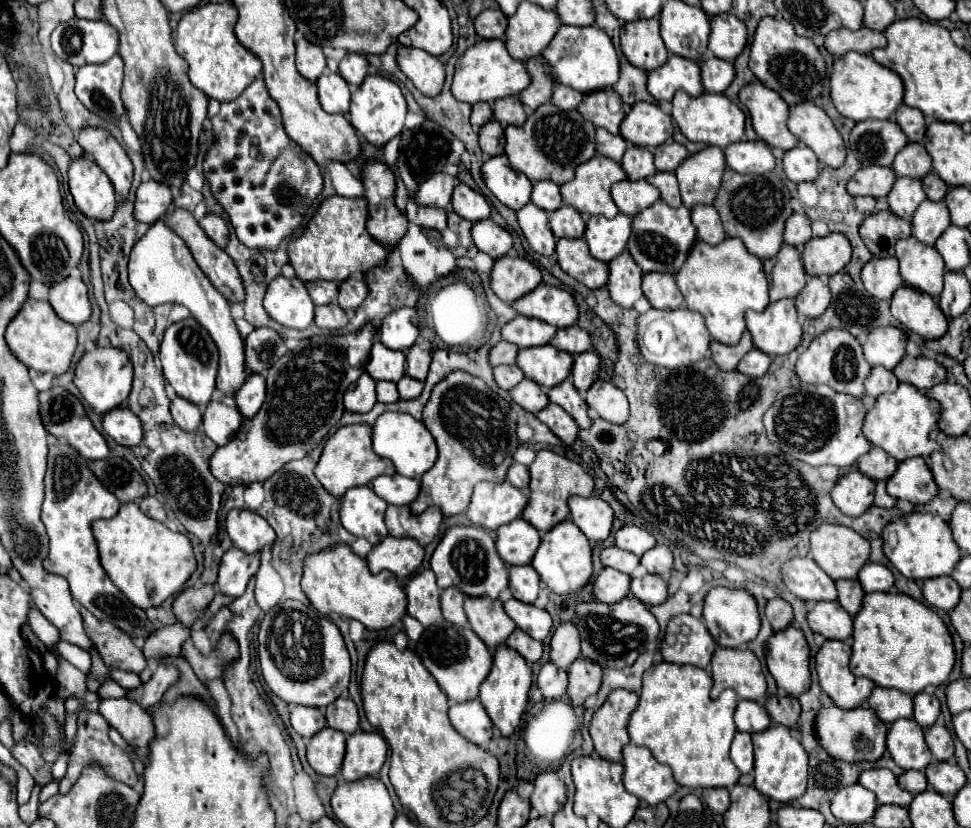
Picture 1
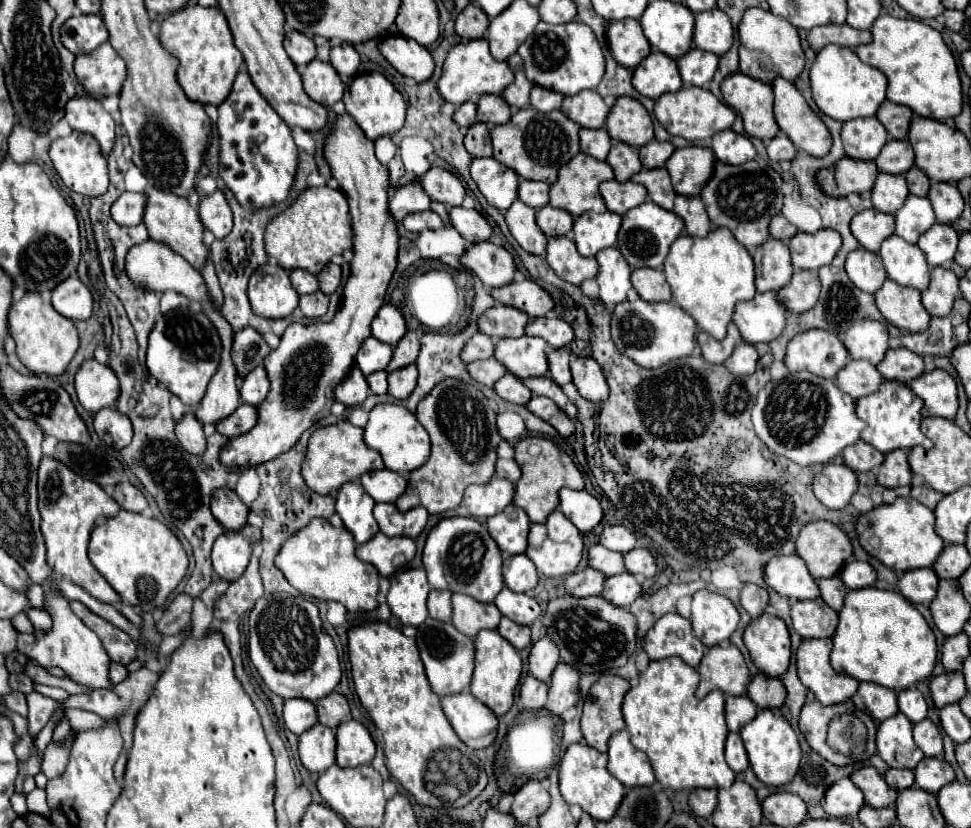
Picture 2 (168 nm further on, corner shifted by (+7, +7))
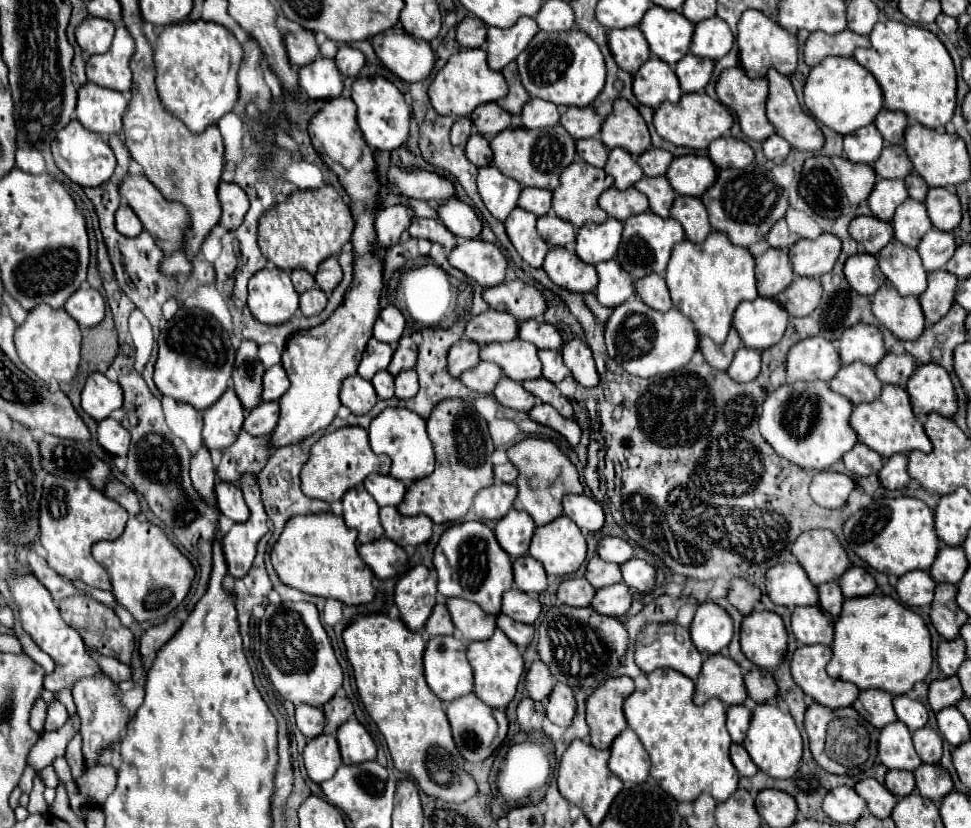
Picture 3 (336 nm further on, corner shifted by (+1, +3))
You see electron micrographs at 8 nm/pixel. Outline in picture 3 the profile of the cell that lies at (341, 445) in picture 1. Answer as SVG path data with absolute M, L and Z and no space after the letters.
M345 426L335 432L329 432L321 436L309 454L309 460L305 462L301 470L301 490L305 496L325 502L341 500L343 494L355 486L359 486L369 474L389 474L391 460L385 454L375 454L369 446L367 430L361 426Z

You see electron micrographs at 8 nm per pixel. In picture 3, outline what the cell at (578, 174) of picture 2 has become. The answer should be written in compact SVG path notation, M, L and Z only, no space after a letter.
M577 158L571 166L567 166L567 170L563 170L559 180L561 180L559 188L555 188L555 192L553 192L553 212L559 218L571 222L573 226L583 226L589 220L593 220L593 222L605 222L607 220L607 212L601 210L597 204L599 194L613 186L611 176L605 170L595 168L595 166L587 166L587 162Z

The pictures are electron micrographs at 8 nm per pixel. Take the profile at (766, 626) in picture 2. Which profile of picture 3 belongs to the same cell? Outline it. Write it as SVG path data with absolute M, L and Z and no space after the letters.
M769 610L751 612L741 624L741 650L763 670L777 670L787 654L783 618Z

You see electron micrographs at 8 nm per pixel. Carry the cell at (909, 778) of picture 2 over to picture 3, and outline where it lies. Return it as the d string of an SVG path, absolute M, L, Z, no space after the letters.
M889 770L885 778L885 786L897 796L903 798L915 790L915 776L913 772L903 772L903 770Z

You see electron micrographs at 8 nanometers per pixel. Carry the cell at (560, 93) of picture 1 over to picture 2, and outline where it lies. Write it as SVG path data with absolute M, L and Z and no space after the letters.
M535 86L531 90L531 106L539 112L551 112L557 110L561 106L563 98L559 94L555 94L553 90L545 90L541 86Z

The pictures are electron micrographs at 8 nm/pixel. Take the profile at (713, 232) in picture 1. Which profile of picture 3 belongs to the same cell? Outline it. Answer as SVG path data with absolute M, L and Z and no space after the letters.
M677 196L671 208L671 216L677 218L687 234L687 240L699 244L711 232L711 224L707 218L707 210L699 198L683 198Z

